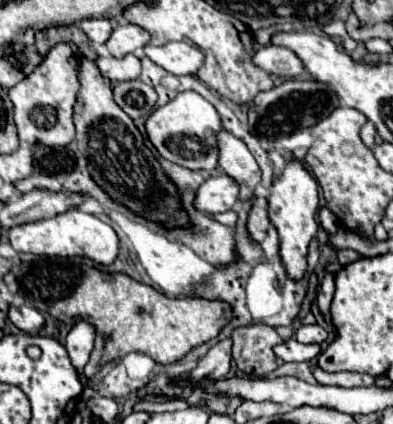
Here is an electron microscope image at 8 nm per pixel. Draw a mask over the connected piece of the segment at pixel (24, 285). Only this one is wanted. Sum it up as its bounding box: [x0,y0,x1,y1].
[18,258,232,380]

